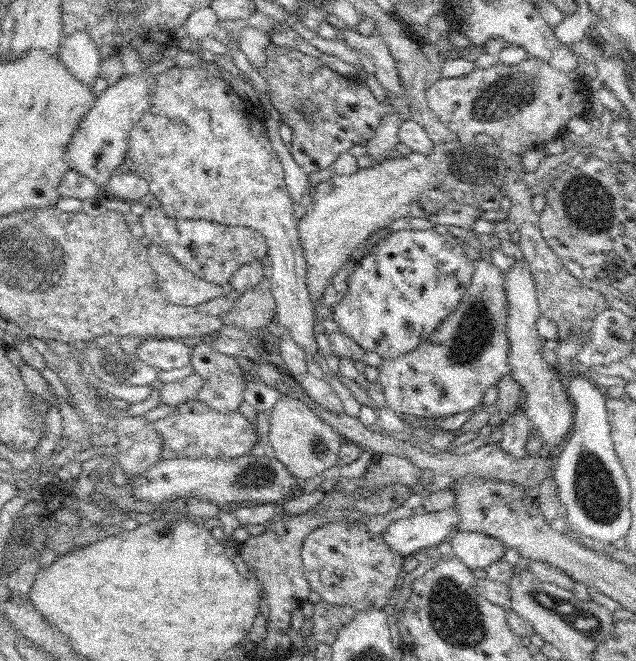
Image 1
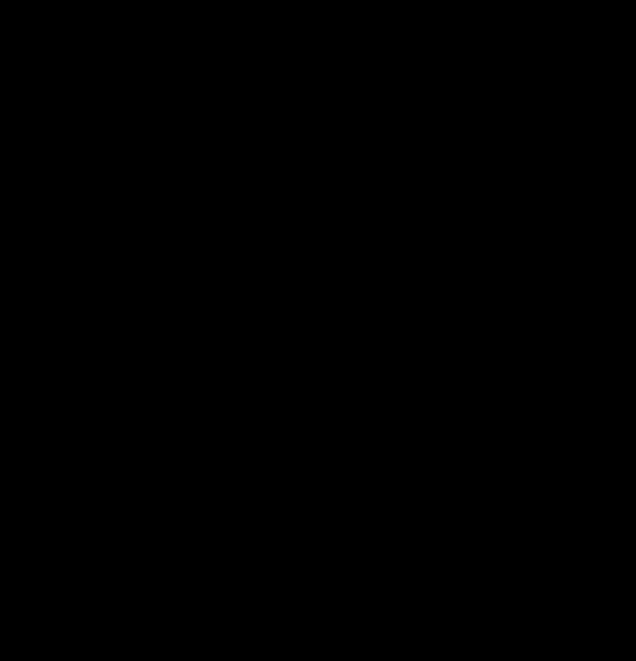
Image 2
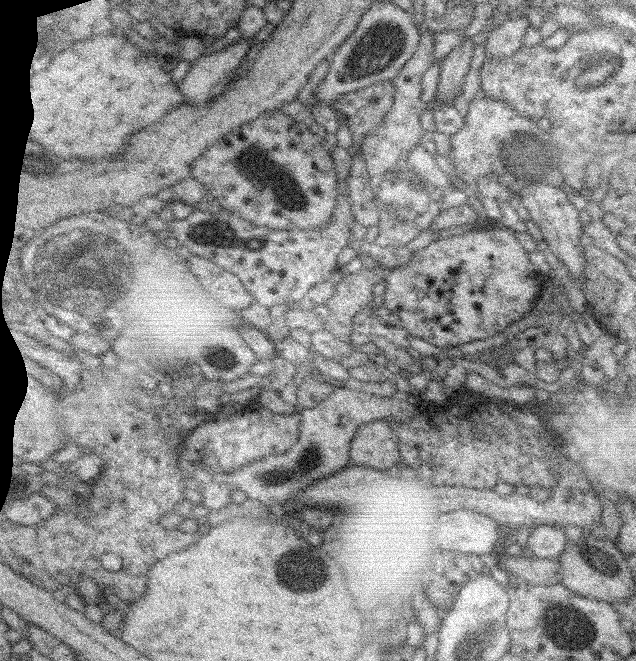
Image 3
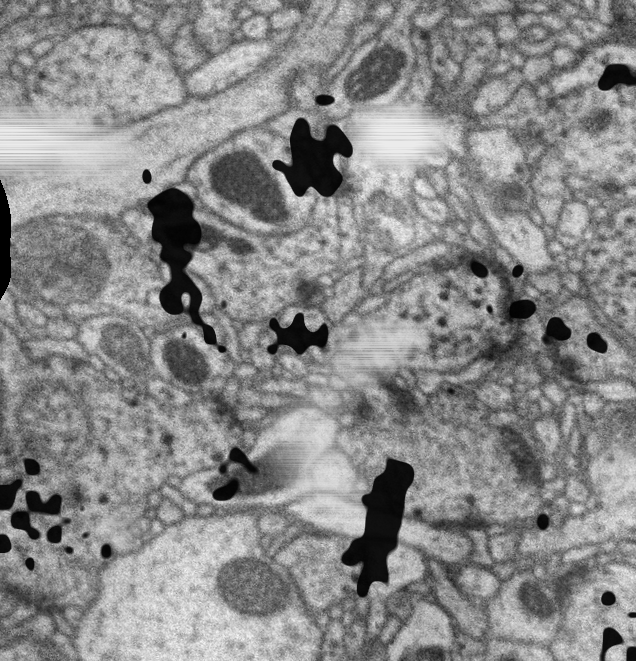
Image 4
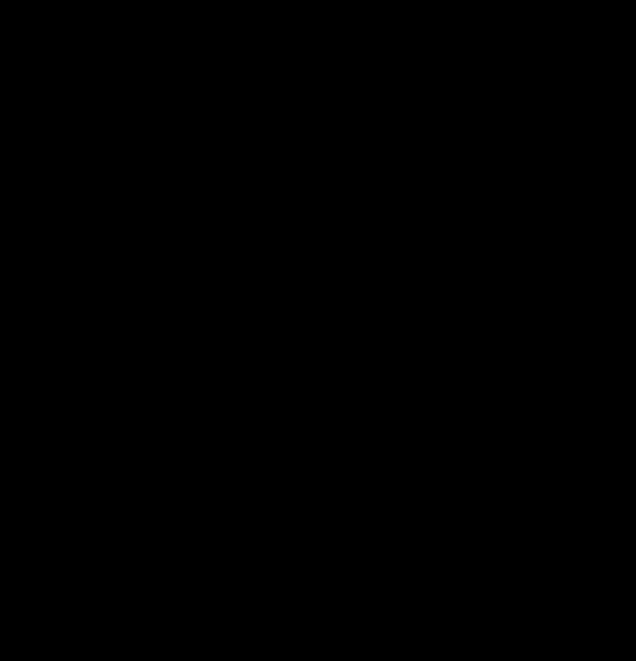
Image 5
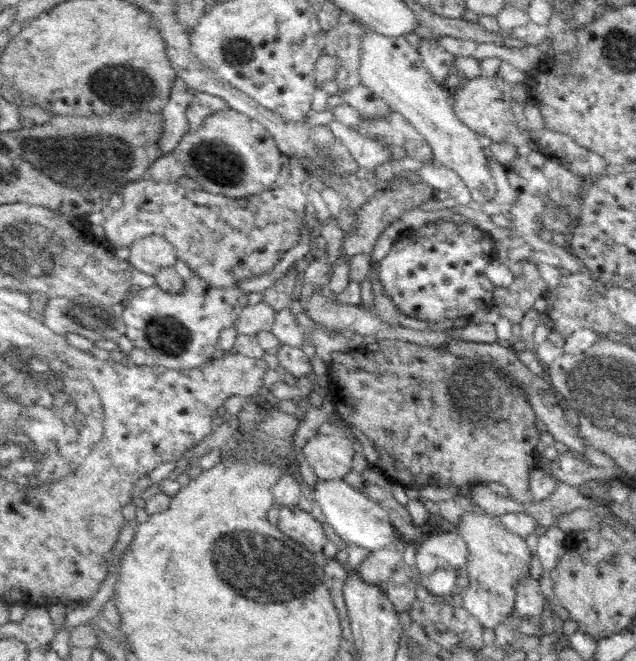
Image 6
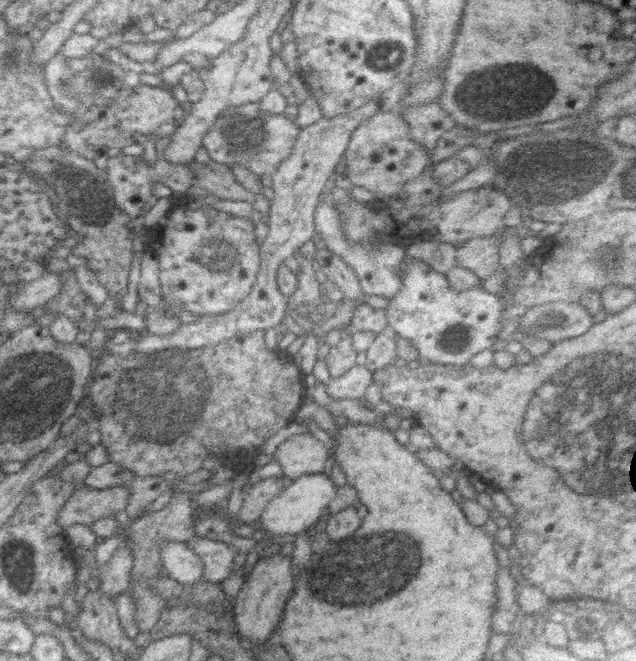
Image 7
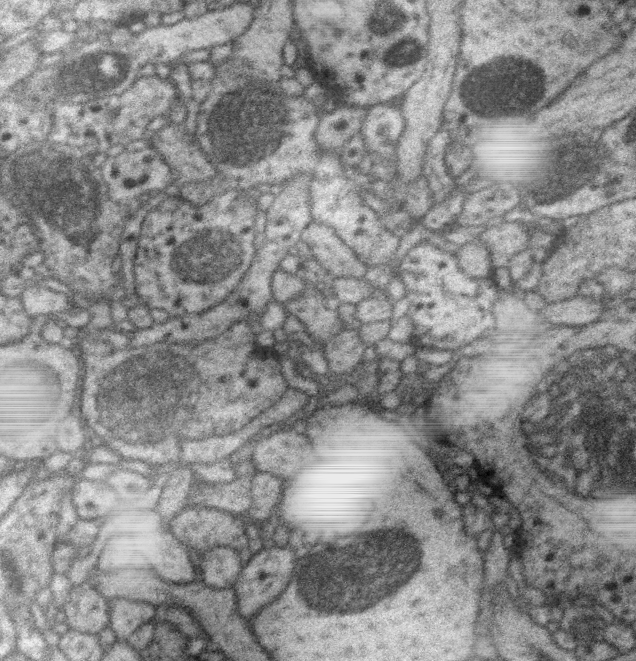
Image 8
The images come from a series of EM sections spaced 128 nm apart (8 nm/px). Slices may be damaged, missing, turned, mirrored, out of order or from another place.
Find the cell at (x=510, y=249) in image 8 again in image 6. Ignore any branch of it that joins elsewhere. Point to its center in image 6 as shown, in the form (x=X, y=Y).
(x=152, y=255)

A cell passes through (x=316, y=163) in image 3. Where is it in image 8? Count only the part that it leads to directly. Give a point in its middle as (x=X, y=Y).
(x=380, y=126)

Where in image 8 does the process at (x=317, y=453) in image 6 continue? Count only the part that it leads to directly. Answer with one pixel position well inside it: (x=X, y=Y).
(x=283, y=454)

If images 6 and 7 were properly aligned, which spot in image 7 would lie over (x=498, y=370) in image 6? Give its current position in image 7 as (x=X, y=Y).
(x=149, y=370)

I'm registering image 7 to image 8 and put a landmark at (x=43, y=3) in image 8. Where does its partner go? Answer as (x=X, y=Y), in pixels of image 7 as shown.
(x=44, y=11)

